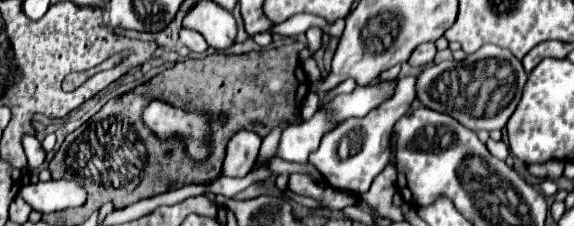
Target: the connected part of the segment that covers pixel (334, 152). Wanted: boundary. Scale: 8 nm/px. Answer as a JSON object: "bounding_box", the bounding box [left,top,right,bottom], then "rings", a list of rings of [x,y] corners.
{"bounding_box":[308,76,414,194],"rings":[[[414,76],[398,78],[396,92],[390,100],[382,102],[378,108],[370,110],[364,118],[344,120],[338,124],[338,128],[332,128],[322,138],[320,148],[308,158],[310,164],[314,164],[324,180],[336,188],[336,190],[350,190],[352,194],[362,194],[370,188],[372,180],[384,170],[384,166],[390,162],[390,136],[392,126],[400,116],[404,116],[410,110],[410,104],[414,102]]]}

